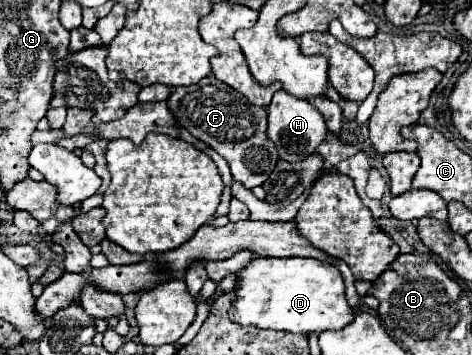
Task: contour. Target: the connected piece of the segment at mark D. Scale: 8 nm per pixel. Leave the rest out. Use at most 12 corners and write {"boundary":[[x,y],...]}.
{"boundary":[[256,258],[230,320],[320,334],[354,320],[342,274],[316,258]]}

